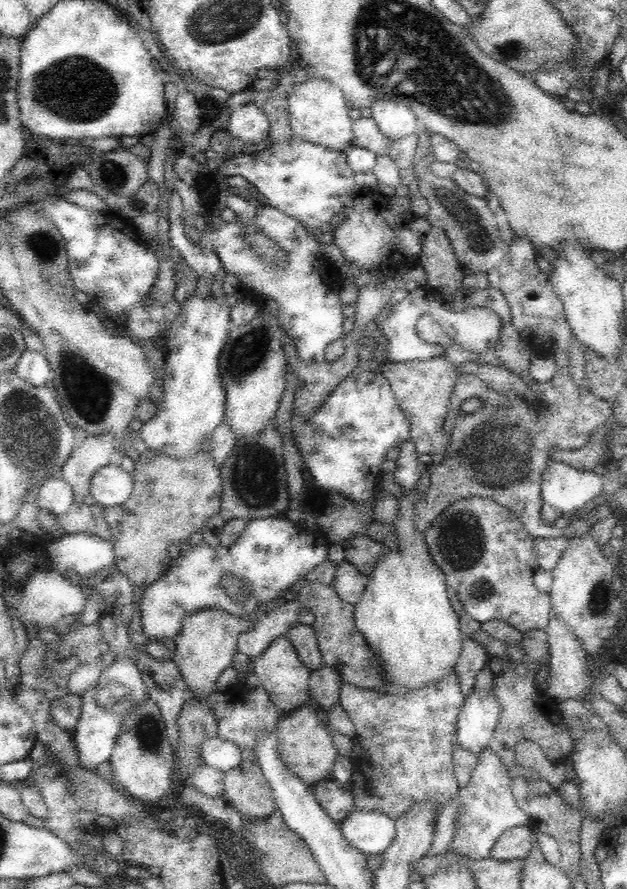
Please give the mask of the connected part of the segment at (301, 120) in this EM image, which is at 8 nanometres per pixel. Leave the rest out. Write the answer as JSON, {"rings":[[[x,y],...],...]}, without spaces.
{"rings":[[[308,77],[290,90],[287,99],[289,125],[294,135],[330,150],[342,151],[353,145],[354,120],[348,115],[350,109],[343,92],[330,80]]]}

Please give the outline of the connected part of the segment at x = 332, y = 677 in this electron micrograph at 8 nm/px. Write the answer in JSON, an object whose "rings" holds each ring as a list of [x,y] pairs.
{"rings":[[[324,665],[311,670],[308,690],[310,698],[316,700],[316,708],[320,714],[327,713],[339,702],[339,692],[343,683],[340,672],[332,667]]]}

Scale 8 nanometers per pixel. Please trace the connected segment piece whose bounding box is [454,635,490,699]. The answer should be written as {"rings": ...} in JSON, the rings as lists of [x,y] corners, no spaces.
{"rings":[[[463,635],[460,656],[456,660],[455,673],[457,674],[460,688],[464,698],[468,698],[475,688],[475,680],[482,667],[488,664],[490,654],[478,641]]]}

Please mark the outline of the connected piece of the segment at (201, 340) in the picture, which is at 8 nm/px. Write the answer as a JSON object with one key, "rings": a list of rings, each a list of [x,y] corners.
{"rings":[[[190,296],[181,304],[180,312],[170,328],[165,332],[165,365],[163,368],[162,404],[158,404],[158,414],[142,424],[138,435],[150,451],[165,452],[168,456],[182,458],[200,451],[204,438],[220,424],[226,414],[226,390],[222,386],[219,371],[219,354],[221,353],[231,326],[231,310],[234,297]]]}

